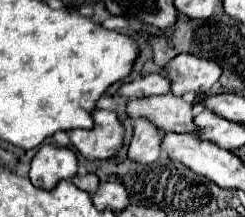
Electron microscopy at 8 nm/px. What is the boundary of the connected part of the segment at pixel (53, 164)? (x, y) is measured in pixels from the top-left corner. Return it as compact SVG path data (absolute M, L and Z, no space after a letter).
M45 144L31 160L29 178L33 186L53 190L59 180L71 180L77 174L77 156L71 148Z

